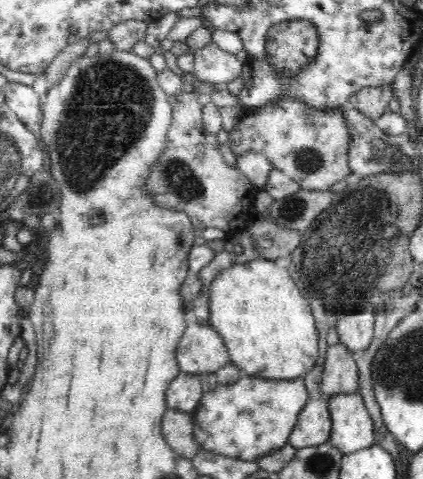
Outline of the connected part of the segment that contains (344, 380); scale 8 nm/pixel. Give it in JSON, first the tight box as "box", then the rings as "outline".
{"box":[319,343,359,400],"outline":[[[341,343],[328,347],[327,350],[319,386],[322,398],[330,400],[334,393],[355,392],[359,376],[353,354]]]}

